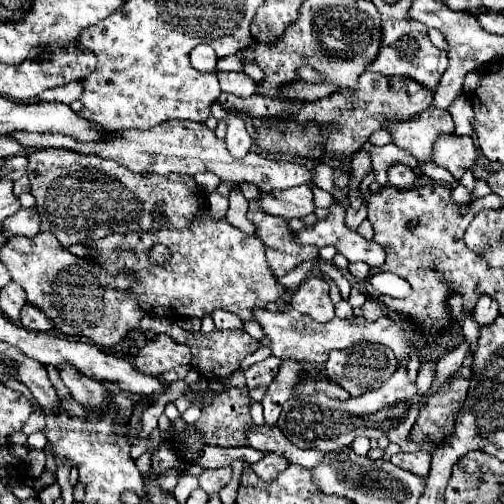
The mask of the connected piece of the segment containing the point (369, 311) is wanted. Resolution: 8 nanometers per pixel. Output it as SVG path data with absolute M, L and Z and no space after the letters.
M368 298L366 300L366 304L362 306L362 312L364 312L364 316L368 318L368 320L376 320L376 318L380 318L380 316L384 316L384 304L378 300L378 298Z

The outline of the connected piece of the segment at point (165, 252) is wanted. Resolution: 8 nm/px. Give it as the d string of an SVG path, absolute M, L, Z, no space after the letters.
M156 244L148 254L150 254L150 262L154 264L166 264L170 260L170 250L162 244Z

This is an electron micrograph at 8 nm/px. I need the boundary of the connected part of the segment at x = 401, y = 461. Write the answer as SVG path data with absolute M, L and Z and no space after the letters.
M420 450L420 452L412 452L412 454L406 454L406 452L398 452L390 458L390 462L402 470L408 470L412 474L418 474L418 476L426 476L428 470L430 470L430 454Z

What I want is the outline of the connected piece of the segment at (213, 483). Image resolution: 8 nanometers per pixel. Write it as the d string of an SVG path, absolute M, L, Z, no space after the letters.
M218 468L218 470L204 470L200 474L200 488L206 494L218 494L230 480L232 480L232 468Z

